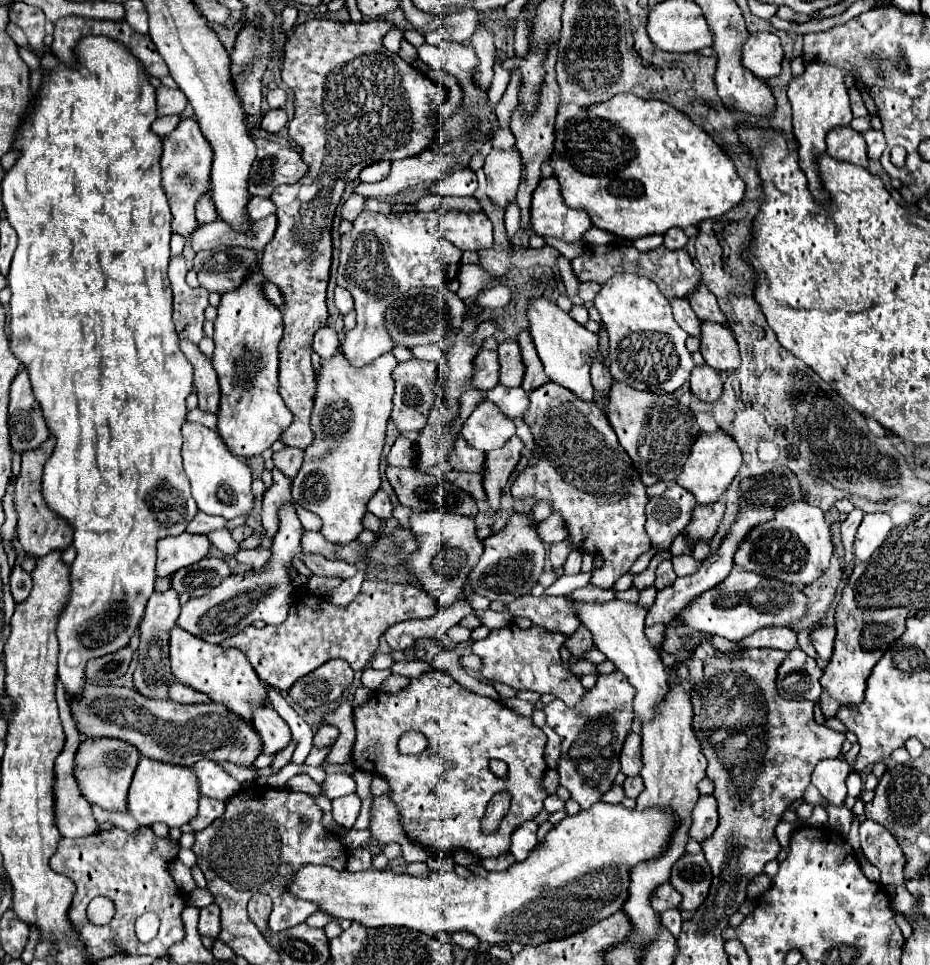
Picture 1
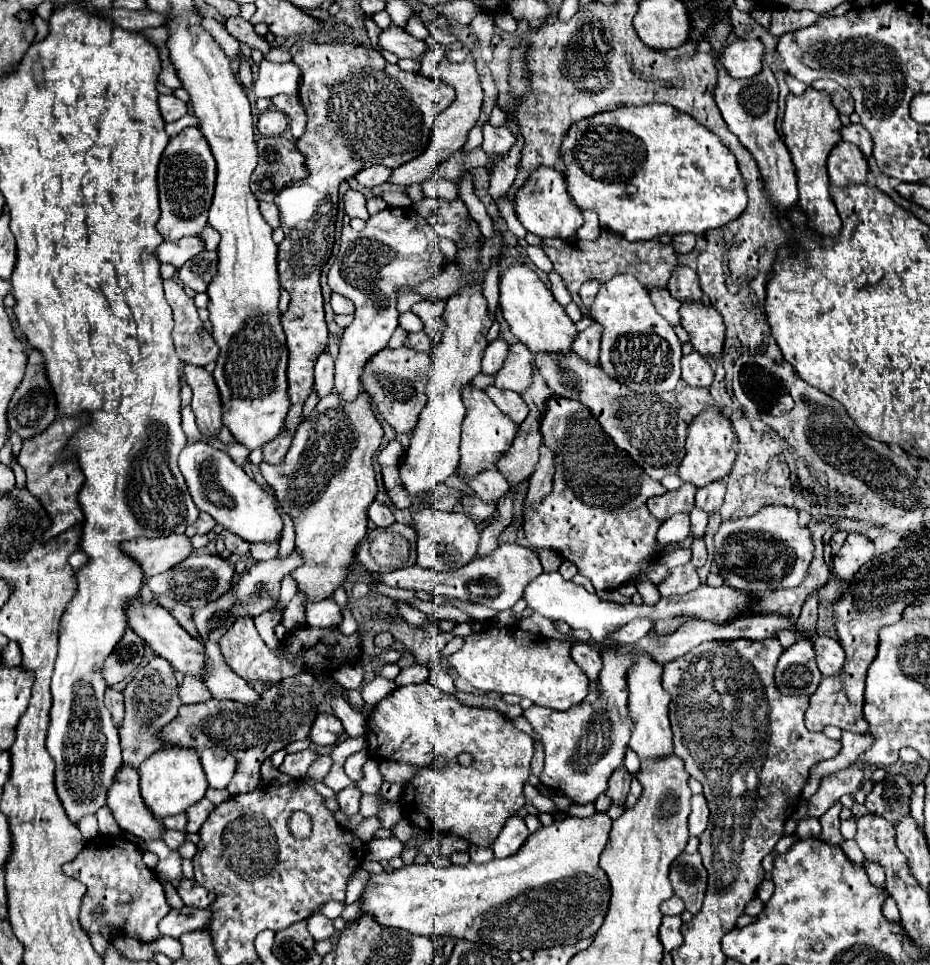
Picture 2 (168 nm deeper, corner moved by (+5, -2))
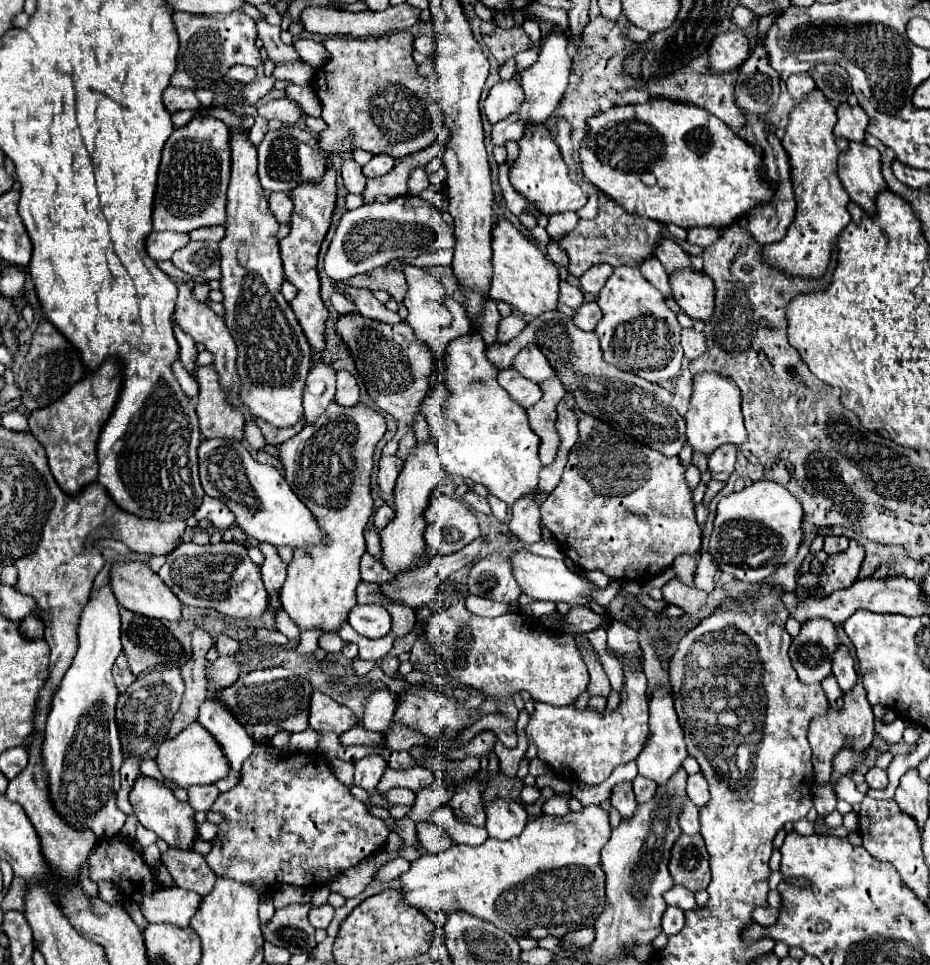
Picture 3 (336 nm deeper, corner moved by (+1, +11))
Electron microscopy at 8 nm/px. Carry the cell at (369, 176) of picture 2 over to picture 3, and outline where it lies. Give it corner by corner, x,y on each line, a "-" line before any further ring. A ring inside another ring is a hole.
374,155
364,167
362,167
362,173
366,177
382,177
386,175
392,167
394,167
394,159
390,155

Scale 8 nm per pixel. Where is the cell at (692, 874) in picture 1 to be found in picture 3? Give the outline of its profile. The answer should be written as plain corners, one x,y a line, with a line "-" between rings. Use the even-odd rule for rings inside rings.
680,835
672,847
670,875
676,885
682,885
692,893
704,891
708,887
710,867
702,835

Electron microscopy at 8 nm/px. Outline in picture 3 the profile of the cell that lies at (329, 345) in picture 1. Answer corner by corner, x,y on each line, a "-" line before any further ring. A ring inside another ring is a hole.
318,363
310,369
306,387
302,393
302,403
304,403
304,415
308,423
314,423
320,413
328,407
328,403
334,399
336,391
336,371
332,365

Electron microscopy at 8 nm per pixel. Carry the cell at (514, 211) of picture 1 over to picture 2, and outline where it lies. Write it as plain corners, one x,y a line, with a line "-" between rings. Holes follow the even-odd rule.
516,142
510,152
498,160
494,166
492,166
492,172
490,172
490,196
492,198
498,198
498,196
504,196
508,192
508,188
512,186
514,178
516,178
516,172
518,172
518,160
520,160
520,148
522,144

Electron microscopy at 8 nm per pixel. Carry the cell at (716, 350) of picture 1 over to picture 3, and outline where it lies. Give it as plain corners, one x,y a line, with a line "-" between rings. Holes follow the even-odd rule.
686,269
678,275
670,275
670,285
674,301
690,319
710,321
714,313
714,283
706,273

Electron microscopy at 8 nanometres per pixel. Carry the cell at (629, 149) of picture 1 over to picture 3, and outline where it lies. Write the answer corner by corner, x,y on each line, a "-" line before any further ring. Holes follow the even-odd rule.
650,97
646,103
638,103
638,105
620,105
620,107
612,107
610,111
604,111
604,113
598,113
598,115
592,115
586,119
586,139
584,139
584,145
580,147
580,167
582,167
582,173
584,177
596,185
604,195
608,195
610,199
614,199
626,213
630,215
640,215
640,217
648,217
648,219
654,219
658,223
674,223
678,227
716,227
716,229
722,229
742,217
746,217
746,213
750,209
754,209
756,205
772,199
774,191
770,189
768,181
762,181
762,157
744,141
740,139
738,135
734,135
726,123
722,123
718,117
710,115
708,111
700,109
698,105
692,105
692,103
686,103
686,101
672,101
672,99
658,99
658,97
-
646,175
652,175
654,181
648,185
644,183
644,177

